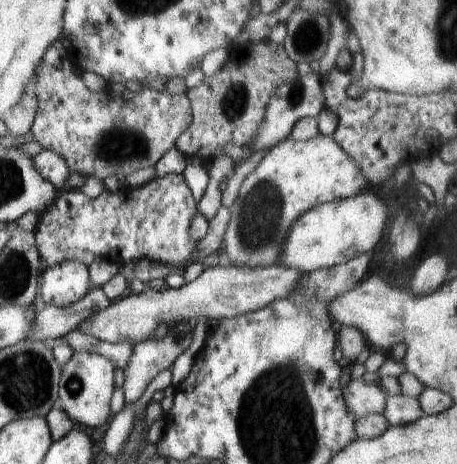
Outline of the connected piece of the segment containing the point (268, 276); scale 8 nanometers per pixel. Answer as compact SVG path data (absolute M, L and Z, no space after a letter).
M282 264L268 267L236 267L236 265L216 265L204 268L196 281L185 282L180 289L168 287L166 291L154 291L147 287L138 294L128 293L119 300L112 301L108 309L97 311L82 321L79 331L108 343L137 343L156 337L155 330L160 323L170 327L176 323L186 323L191 318L226 319L252 313L264 308L268 303L286 299L296 291L302 273L298 269L282 267Z

